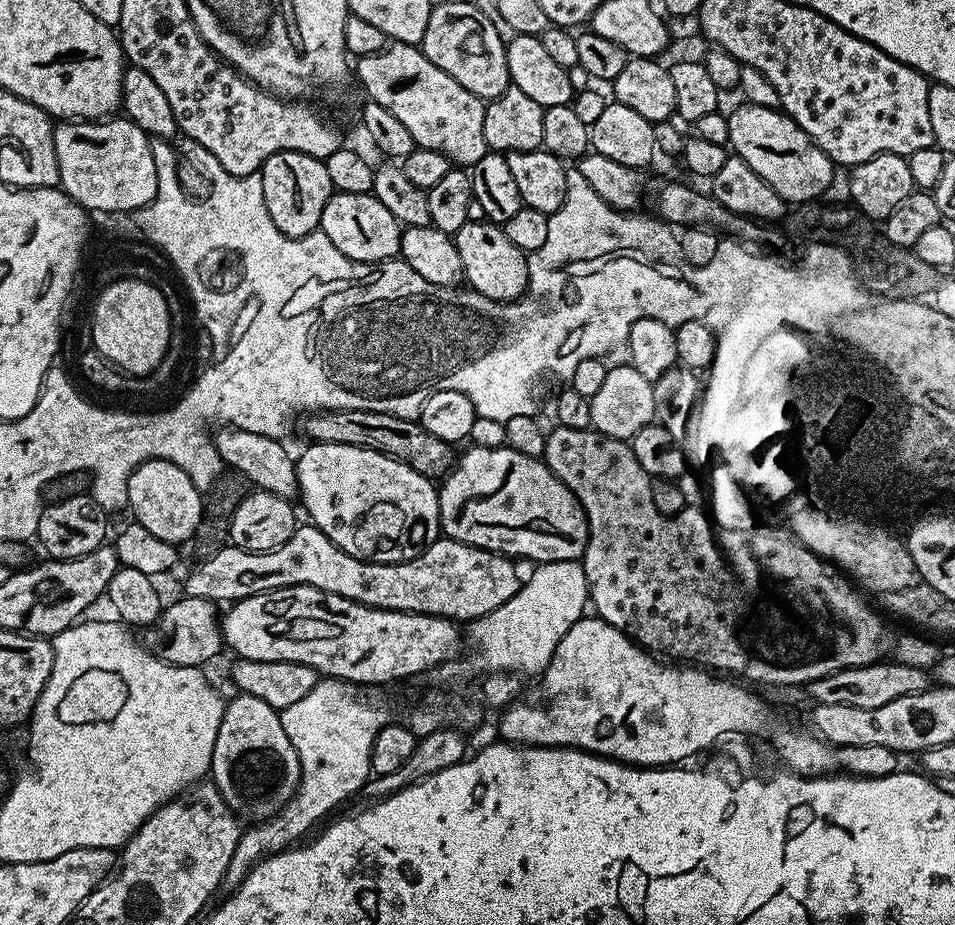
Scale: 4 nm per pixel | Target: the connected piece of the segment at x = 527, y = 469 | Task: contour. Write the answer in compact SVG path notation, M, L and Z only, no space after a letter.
M468 446L448 469L439 485L440 530L449 540L457 540L482 550L521 561L580 560L588 545L588 523L584 508L574 494L552 473L543 459L527 456L507 446Z

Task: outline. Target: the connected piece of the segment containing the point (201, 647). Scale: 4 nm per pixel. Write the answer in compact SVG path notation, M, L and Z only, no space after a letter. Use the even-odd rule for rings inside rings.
M181 595L165 607L152 624L146 628L148 640L146 647L153 656L174 666L200 668L207 660L212 660L222 649L222 633L220 630L221 617L216 616L217 605L206 598L194 598Z

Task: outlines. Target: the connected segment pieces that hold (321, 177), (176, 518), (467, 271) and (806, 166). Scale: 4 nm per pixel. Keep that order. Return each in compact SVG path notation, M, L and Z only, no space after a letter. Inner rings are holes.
M279 152L266 158L258 175L266 210L282 234L305 236L319 229L322 210L334 191L324 161L301 152Z
M148 460L139 464L128 479L128 503L135 523L141 524L150 534L180 546L183 540L191 541L204 517L204 500L201 489L190 482L186 470L165 460Z
M467 221L454 239L458 254L462 257L462 270L467 287L478 294L486 294L491 300L516 300L528 289L528 256L510 238L503 227L485 221Z
M740 102L733 112L727 113L730 134L728 144L735 155L740 156L761 176L789 205L807 204L820 196L832 184L834 165L826 153L792 121L792 117L780 108L767 108L761 104Z

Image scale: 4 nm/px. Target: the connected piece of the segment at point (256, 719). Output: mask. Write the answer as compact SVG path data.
M236 694L224 705L222 726L218 726L218 738L214 738L211 783L216 785L218 794L230 805L237 817L248 822L263 822L276 815L286 806L293 791L300 785L300 759L280 721L280 712L266 706L262 698Z

